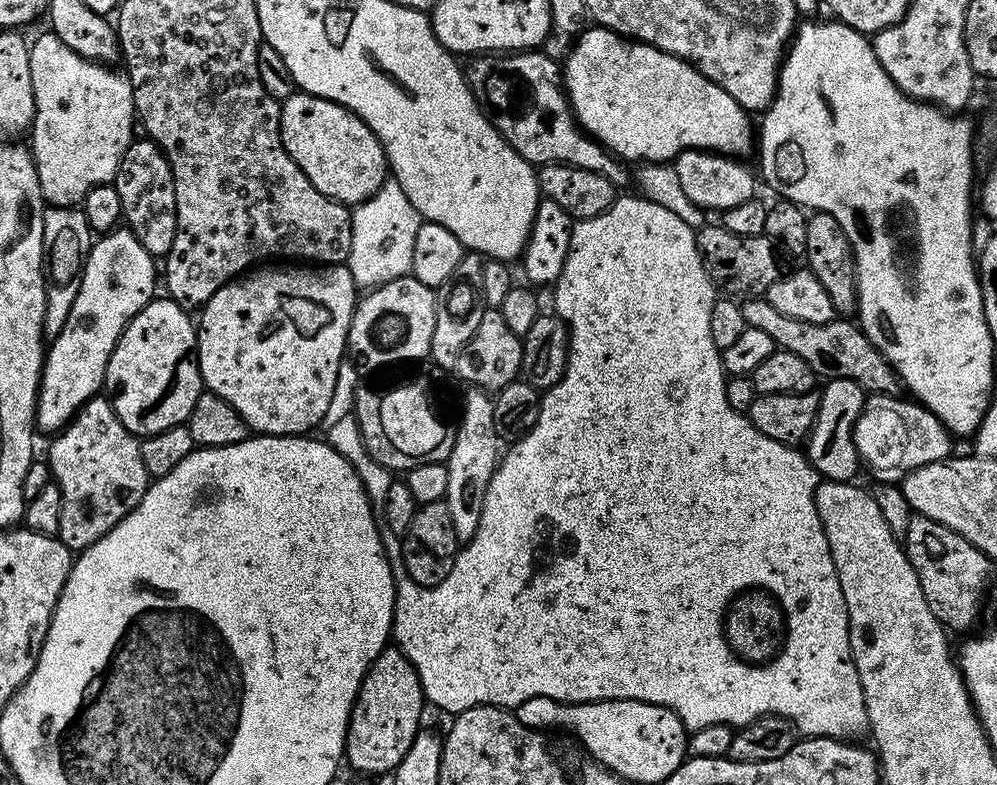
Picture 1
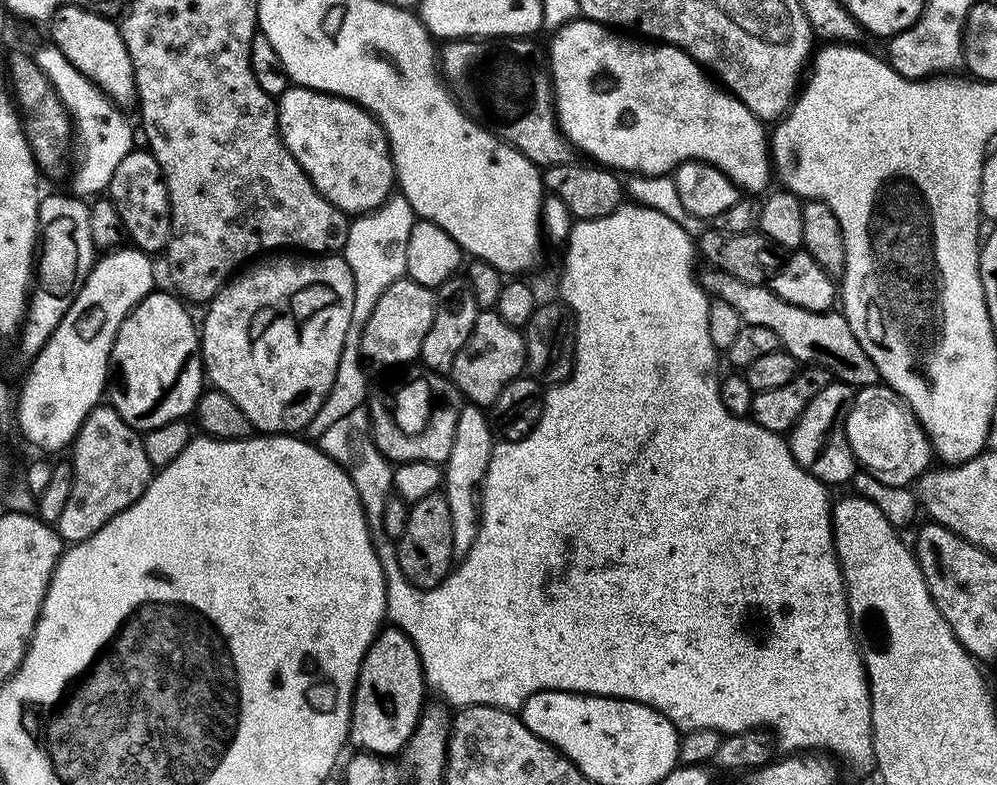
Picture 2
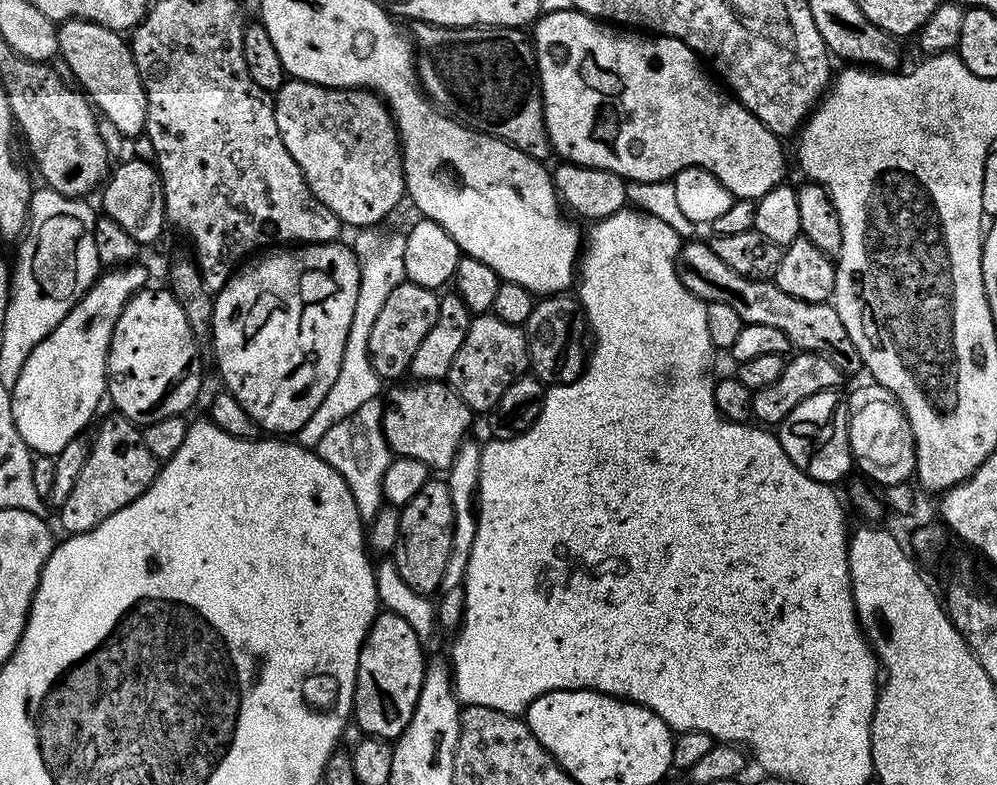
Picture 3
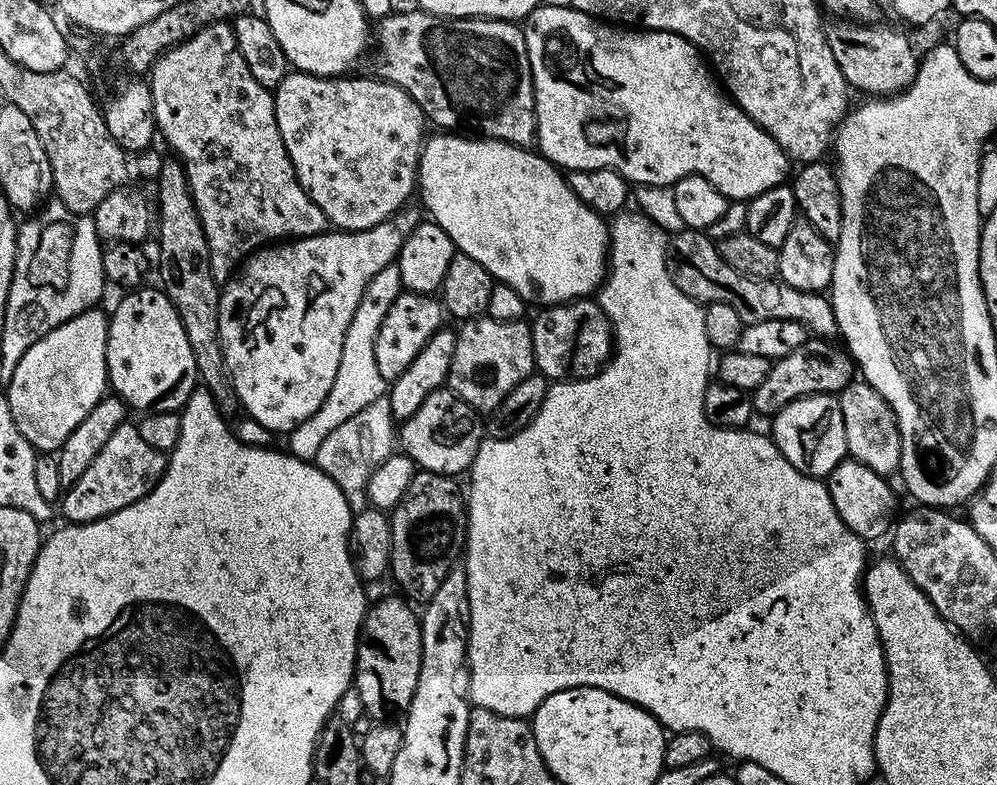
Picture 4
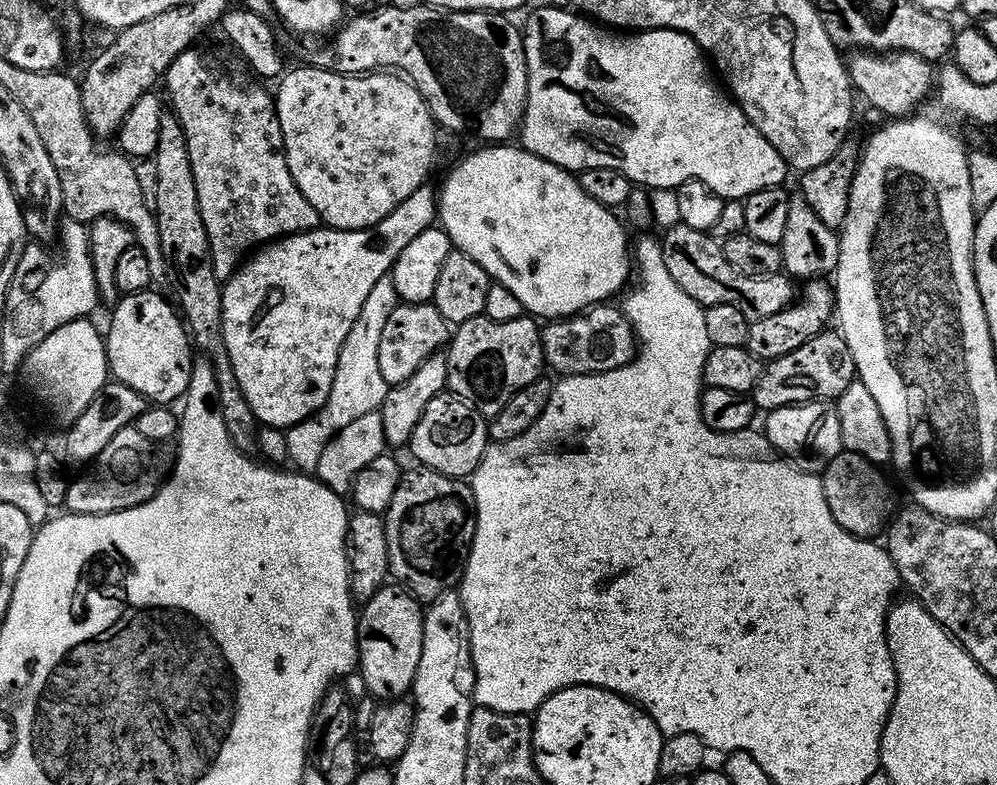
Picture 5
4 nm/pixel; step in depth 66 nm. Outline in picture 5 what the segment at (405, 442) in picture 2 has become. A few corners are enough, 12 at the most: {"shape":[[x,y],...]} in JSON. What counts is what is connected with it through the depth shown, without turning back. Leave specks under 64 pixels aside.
{"shape":[[455,392],[426,402],[417,465],[468,478],[489,443],[486,417]]}

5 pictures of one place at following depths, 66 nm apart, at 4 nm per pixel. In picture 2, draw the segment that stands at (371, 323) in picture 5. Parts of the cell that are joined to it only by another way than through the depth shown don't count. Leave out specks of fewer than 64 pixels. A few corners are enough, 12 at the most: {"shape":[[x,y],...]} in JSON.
{"shape":[[393,194],[349,223],[354,314],[334,386],[307,426],[319,438],[365,407],[360,354],[378,298],[408,270],[417,219]]}

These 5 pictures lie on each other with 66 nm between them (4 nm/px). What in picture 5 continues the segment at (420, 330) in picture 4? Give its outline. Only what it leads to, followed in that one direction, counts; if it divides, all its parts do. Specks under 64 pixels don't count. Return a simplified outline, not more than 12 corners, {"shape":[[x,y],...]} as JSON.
{"shape":[[399,303],[378,371],[401,384],[450,339],[433,304]]}

